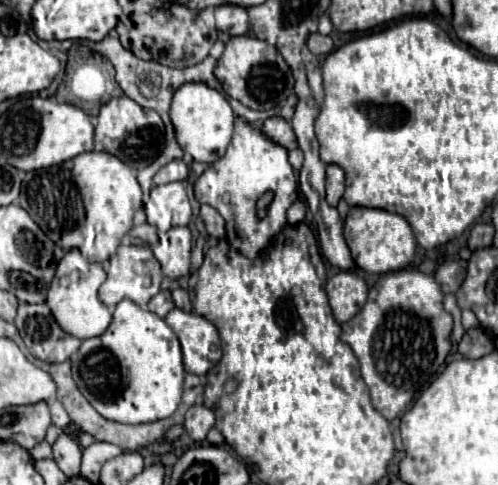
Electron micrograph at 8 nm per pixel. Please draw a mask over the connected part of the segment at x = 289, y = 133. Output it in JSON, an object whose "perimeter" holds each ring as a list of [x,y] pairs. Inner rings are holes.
{"perimeter":[[[268,118],[262,126],[262,132],[264,132],[266,138],[270,138],[272,142],[284,146],[286,150],[292,150],[292,148],[298,146],[292,126],[282,118]]]}

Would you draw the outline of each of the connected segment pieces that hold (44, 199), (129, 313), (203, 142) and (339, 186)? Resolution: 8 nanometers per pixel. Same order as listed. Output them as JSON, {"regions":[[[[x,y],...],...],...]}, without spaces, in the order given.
{"regions":[[[[84,152],[58,166],[28,172],[22,182],[18,204],[34,218],[34,222],[38,222],[42,232],[56,246],[60,246],[62,250],[78,248],[84,258],[90,258],[92,262],[104,262],[116,252],[120,240],[132,228],[132,218],[142,208],[142,188],[136,180],[134,170],[116,156],[108,152]]],[[[122,300],[116,304],[114,320],[102,336],[82,340],[82,346],[72,356],[72,378],[84,398],[94,406],[104,418],[124,422],[124,424],[142,424],[156,422],[174,414],[182,398],[184,384],[184,364],[182,350],[174,330],[158,318],[154,312],[140,308],[132,300]]],[[[188,82],[186,86],[180,86],[174,92],[170,118],[176,130],[178,144],[184,152],[188,152],[196,162],[212,164],[226,152],[232,134],[234,134],[234,114],[228,104],[228,100],[214,88],[202,84],[202,82]]],[[[328,166],[326,170],[326,200],[330,206],[338,206],[344,194],[344,172],[338,166]]]]}

